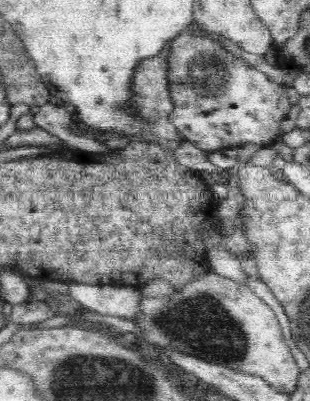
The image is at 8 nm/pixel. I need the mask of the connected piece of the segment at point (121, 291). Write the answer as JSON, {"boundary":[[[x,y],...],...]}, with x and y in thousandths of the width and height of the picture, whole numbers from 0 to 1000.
{"boundary":[[[235,703],[216,733],[271,768],[329,786],[423,798],[452,781],[458,736],[435,716],[403,711],[303,711]]]}

